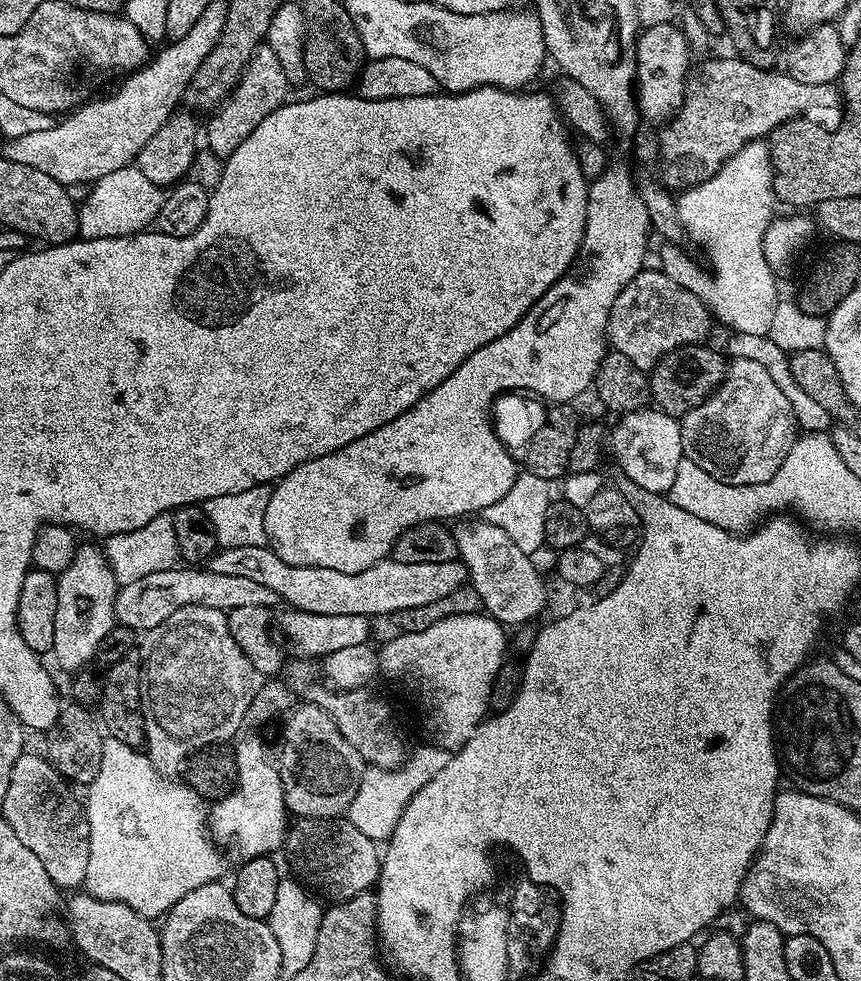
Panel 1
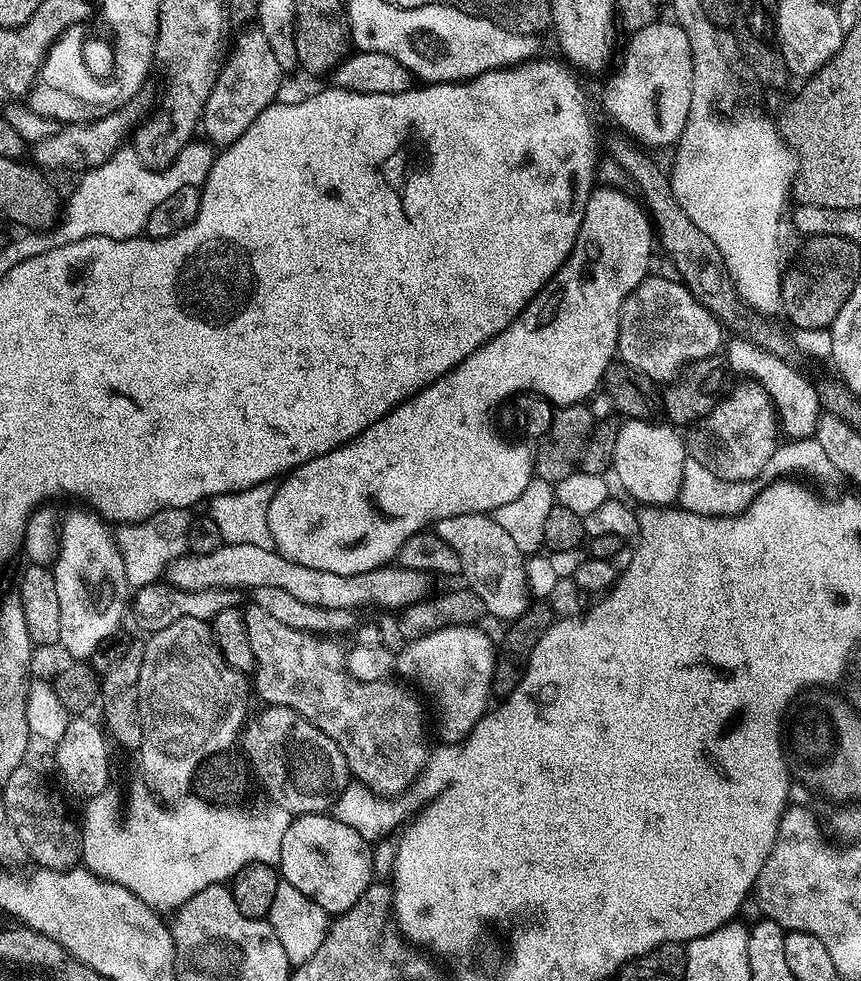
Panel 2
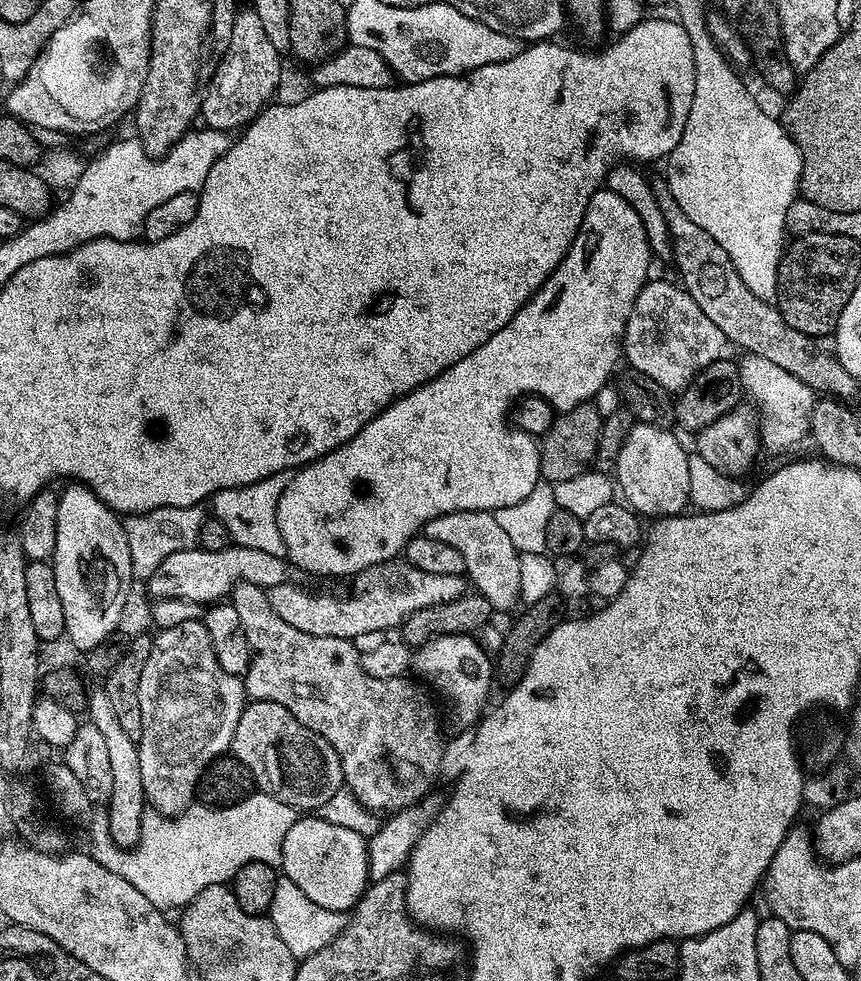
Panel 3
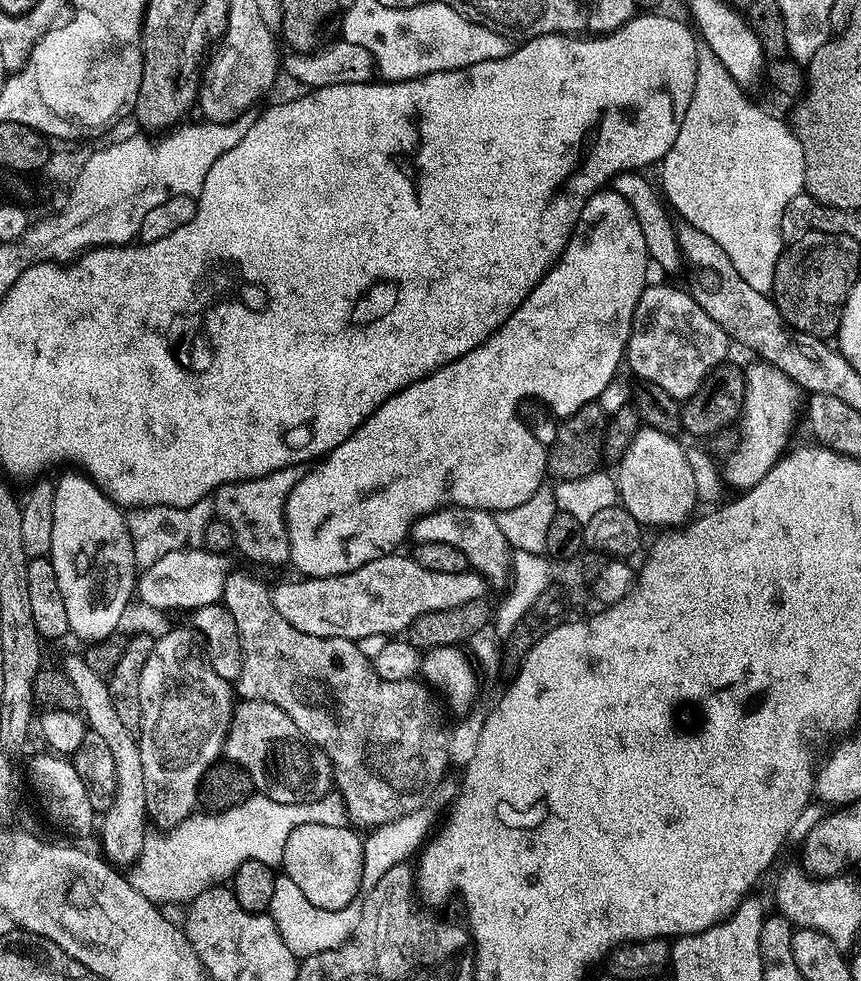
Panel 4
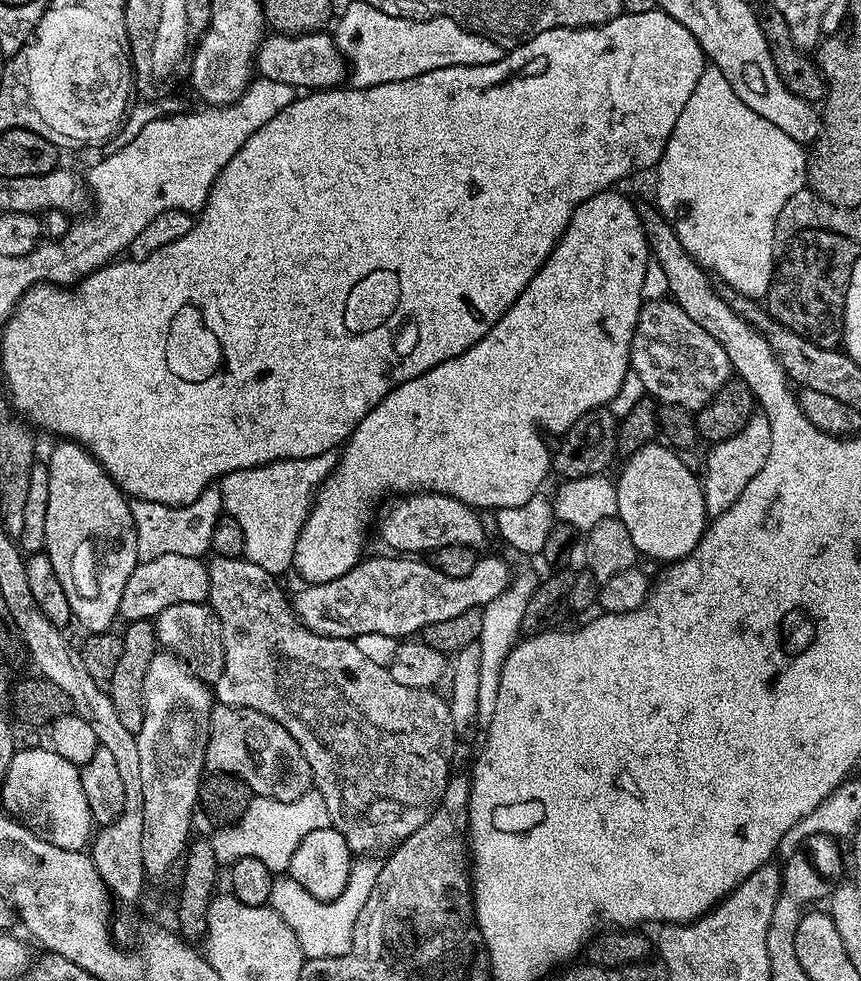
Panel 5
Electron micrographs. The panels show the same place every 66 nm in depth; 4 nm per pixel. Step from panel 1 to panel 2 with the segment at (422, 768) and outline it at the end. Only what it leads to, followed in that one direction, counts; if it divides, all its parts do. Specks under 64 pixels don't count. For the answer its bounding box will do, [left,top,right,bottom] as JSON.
[334,744,460,843]

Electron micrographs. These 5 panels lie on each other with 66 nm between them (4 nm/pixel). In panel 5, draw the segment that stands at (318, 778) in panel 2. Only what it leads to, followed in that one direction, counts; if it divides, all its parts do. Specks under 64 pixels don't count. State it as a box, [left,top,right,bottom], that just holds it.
[204,703,313,802]

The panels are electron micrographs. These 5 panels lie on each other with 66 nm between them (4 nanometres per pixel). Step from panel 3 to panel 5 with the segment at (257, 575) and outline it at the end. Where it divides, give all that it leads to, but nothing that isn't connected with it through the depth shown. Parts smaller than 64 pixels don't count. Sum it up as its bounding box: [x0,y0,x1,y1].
[119,554,208,622]

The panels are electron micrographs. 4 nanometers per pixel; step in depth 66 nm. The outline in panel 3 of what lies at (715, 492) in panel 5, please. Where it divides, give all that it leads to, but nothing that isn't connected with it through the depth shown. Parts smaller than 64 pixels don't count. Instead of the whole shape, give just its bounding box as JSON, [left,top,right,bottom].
[740,354,815,452]

